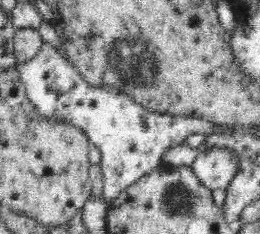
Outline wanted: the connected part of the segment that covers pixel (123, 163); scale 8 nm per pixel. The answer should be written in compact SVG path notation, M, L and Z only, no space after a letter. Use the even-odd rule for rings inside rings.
M43 43L41 51L32 60L16 67L24 84L24 92L40 116L64 121L80 129L88 143L100 150L102 197L107 202L118 198L121 191L132 186L139 178L165 165L163 156L166 152L175 146L184 145L193 134L229 132L198 117L152 111L138 104L129 94L112 87L91 86L68 59L64 47L60 50L52 44Z

